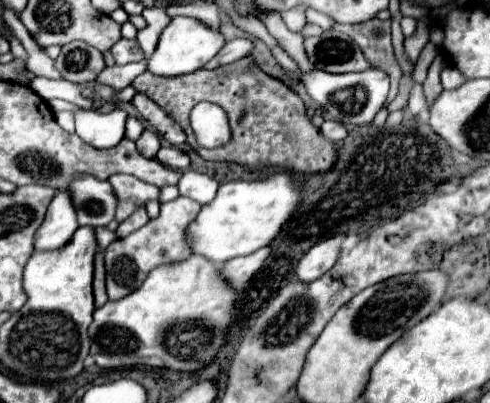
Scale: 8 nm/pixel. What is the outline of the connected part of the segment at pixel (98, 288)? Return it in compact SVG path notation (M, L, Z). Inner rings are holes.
M97 252L94 257L93 291L96 297L96 307L102 307L108 301L106 295L106 269L104 264L104 252Z

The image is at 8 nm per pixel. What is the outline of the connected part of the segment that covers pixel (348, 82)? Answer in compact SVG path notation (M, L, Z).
M378 67L360 71L360 73L344 73L344 75L334 75L326 71L310 71L310 73L300 73L302 83L308 91L308 95L322 107L332 119L344 123L344 125L370 125L376 113L384 107L386 97L388 97L388 77L384 77L384 71Z

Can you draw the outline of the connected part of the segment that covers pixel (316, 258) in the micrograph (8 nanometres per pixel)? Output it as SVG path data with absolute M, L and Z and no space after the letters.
M338 233L330 239L324 239L320 243L316 243L300 261L298 269L296 269L296 277L302 281L312 281L318 279L320 275L324 275L330 267L334 267L334 263L340 257L340 249L342 249L342 241L346 235Z

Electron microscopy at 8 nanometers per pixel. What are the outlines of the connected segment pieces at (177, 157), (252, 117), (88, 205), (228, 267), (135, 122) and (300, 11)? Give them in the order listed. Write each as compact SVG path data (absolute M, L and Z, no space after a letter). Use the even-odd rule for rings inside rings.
M162 147L158 151L156 159L172 169L188 169L190 167L190 157L184 151L180 151L178 147Z
M250 57L238 59L214 71L198 69L190 75L170 79L146 71L136 77L132 85L140 93L150 95L168 115L174 115L174 119L182 123L192 149L208 161L234 161L250 169L260 165L280 165L292 169L294 173L322 173L336 161L334 143L310 123L302 99L282 81L262 73ZM198 101L212 101L226 109L232 129L232 137L226 145L218 149L204 149L194 139L194 131L188 125L188 115Z
M78 175L68 191L72 193L80 225L104 227L114 219L116 195L108 181L98 181L90 175Z
M262 247L256 253L250 253L244 257L234 257L222 265L222 275L226 279L230 279L235 290L243 292L252 281L252 275L264 265L264 261L270 257L270 253L272 253L270 247Z
M128 117L126 119L126 137L128 139L136 141L142 131L144 131L144 127L142 127L142 121L140 119L136 119L136 117Z
M304 5L302 7L294 7L294 9L290 9L288 13L282 13L282 17L284 17L284 23L292 29L292 31L296 31L296 33L300 33L302 29L304 29L304 25L306 25L306 19L304 19Z

